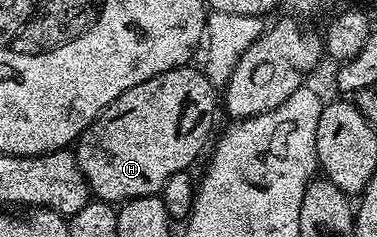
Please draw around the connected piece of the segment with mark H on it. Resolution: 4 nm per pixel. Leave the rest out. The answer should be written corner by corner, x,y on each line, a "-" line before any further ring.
194,65
168,69
140,85
132,85
112,101
83,129
73,148
74,159
84,173
91,196
103,203
121,205
136,197
162,192
172,173
190,171
198,154
205,152
206,138
214,127
214,87
210,79

